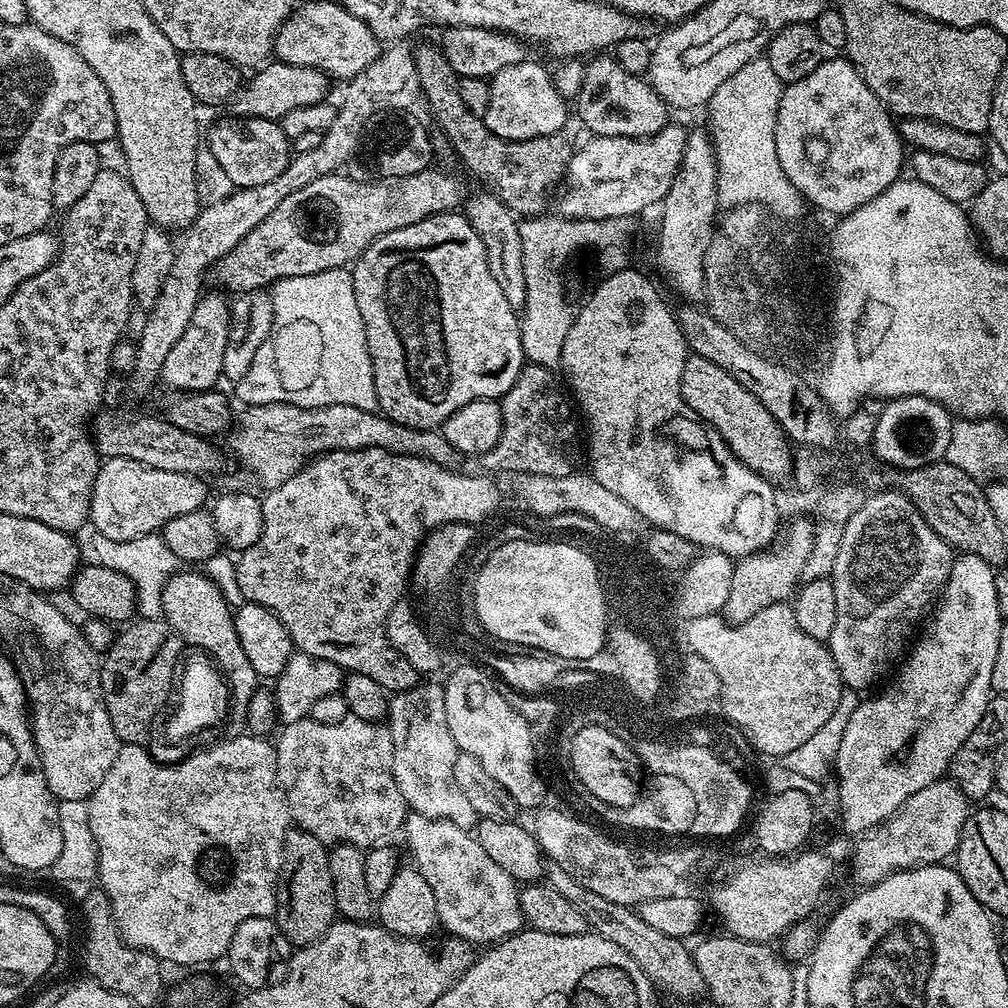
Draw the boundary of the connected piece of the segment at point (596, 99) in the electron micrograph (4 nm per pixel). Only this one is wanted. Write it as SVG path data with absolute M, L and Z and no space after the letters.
M608 54L593 55L591 59L584 64L584 81L581 84L581 92L574 99L574 112L575 115L576 112L580 115L581 122L589 128L589 133L591 133L592 136L652 136L658 130L662 130L667 124L669 124L670 116L668 115L670 115L670 109L668 105L664 103L663 98L652 89L651 83L645 82L643 79L640 81L638 77L631 76L631 74L633 73L629 71L627 67L621 65L617 59Z

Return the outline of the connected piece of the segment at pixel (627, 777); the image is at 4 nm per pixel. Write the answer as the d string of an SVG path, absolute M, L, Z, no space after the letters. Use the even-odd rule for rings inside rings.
M589 724L585 732L580 733L580 736L577 736L577 738L575 738L574 745L572 747L569 747L566 753L568 753L569 758L572 759L572 762L570 762L571 770L576 770L577 772L580 772L579 777L581 779L581 789L583 789L584 792L588 791L594 799L601 800L601 805L612 805L614 807L628 807L637 799L639 799L639 797L642 795L642 780L640 784L640 772L642 773L642 765L640 760L638 760L635 753L633 753L631 749L628 748L626 742L620 741L619 738L615 736L613 732L605 732L600 724Z

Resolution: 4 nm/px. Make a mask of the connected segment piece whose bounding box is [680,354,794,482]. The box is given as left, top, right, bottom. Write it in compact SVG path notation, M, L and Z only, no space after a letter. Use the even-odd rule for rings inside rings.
M703 354L689 355L688 361L684 363L680 393L704 423L718 430L733 454L743 464L750 466L750 470L769 482L777 482L791 473L794 452L779 422L750 390L739 385L726 370L707 361Z

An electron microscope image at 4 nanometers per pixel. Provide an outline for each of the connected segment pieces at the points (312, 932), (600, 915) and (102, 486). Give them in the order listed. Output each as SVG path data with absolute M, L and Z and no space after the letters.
M291 827L284 839L283 866L276 886L276 923L288 941L303 946L324 936L337 914L327 845L316 835Z
M547 863L544 868L545 881L560 894L572 906L577 907L578 912L586 918L589 929L597 936L606 938L622 950L626 950L634 962L637 962L643 973L655 987L658 987L678 998L692 998L705 991L704 979L698 972L697 964L693 960L692 952L683 939L668 936L644 922L637 911L628 904L618 904L612 899L602 898L588 887L582 886L570 874L560 866Z
M107 457L101 463L92 487L91 527L94 526L109 543L153 535L172 518L203 509L209 499L206 482L201 477L177 471L154 470L130 458Z

